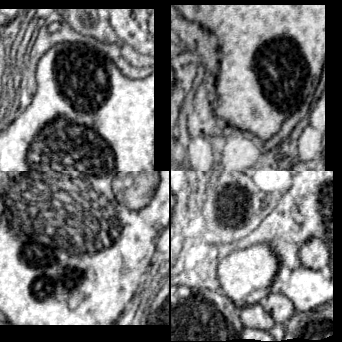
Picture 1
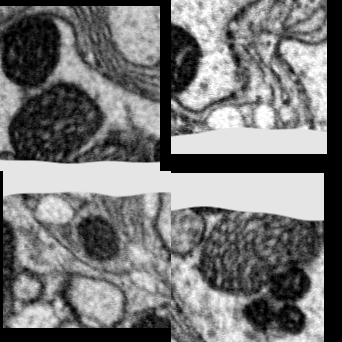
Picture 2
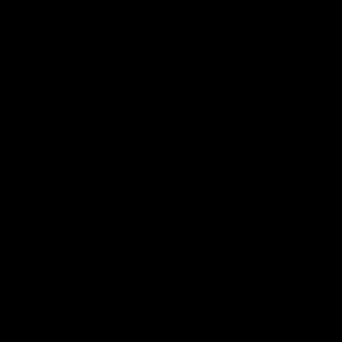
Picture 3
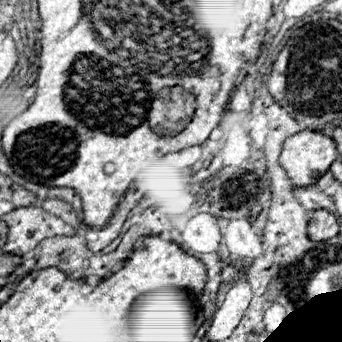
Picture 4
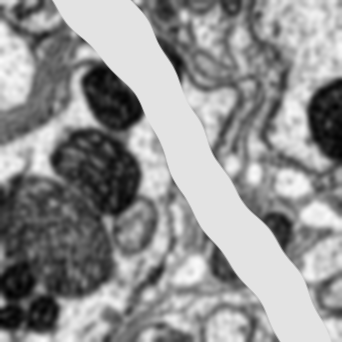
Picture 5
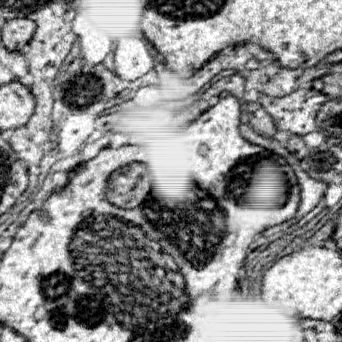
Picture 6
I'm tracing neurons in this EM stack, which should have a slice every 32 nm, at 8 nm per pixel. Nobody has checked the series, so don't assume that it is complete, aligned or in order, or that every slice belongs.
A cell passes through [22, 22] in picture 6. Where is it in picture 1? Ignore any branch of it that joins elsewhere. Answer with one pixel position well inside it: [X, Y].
[314, 255]

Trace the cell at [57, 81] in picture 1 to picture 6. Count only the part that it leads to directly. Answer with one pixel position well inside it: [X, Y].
[124, 292]

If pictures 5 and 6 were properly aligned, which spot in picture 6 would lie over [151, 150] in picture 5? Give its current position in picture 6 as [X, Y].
[199, 155]

